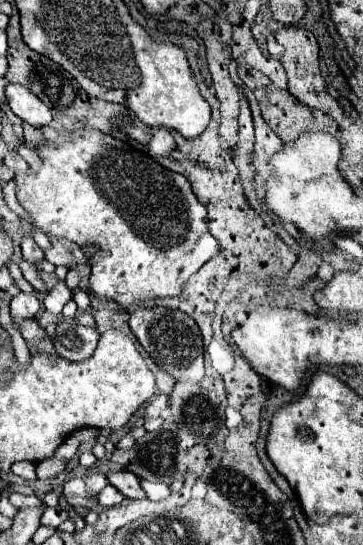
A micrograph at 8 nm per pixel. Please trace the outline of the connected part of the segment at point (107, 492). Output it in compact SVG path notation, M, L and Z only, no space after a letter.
M108 483L108 485L100 491L100 495L98 495L98 501L100 501L102 507L114 507L114 505L120 505L122 499L124 499L124 495L122 495L114 485L110 485L110 483Z

